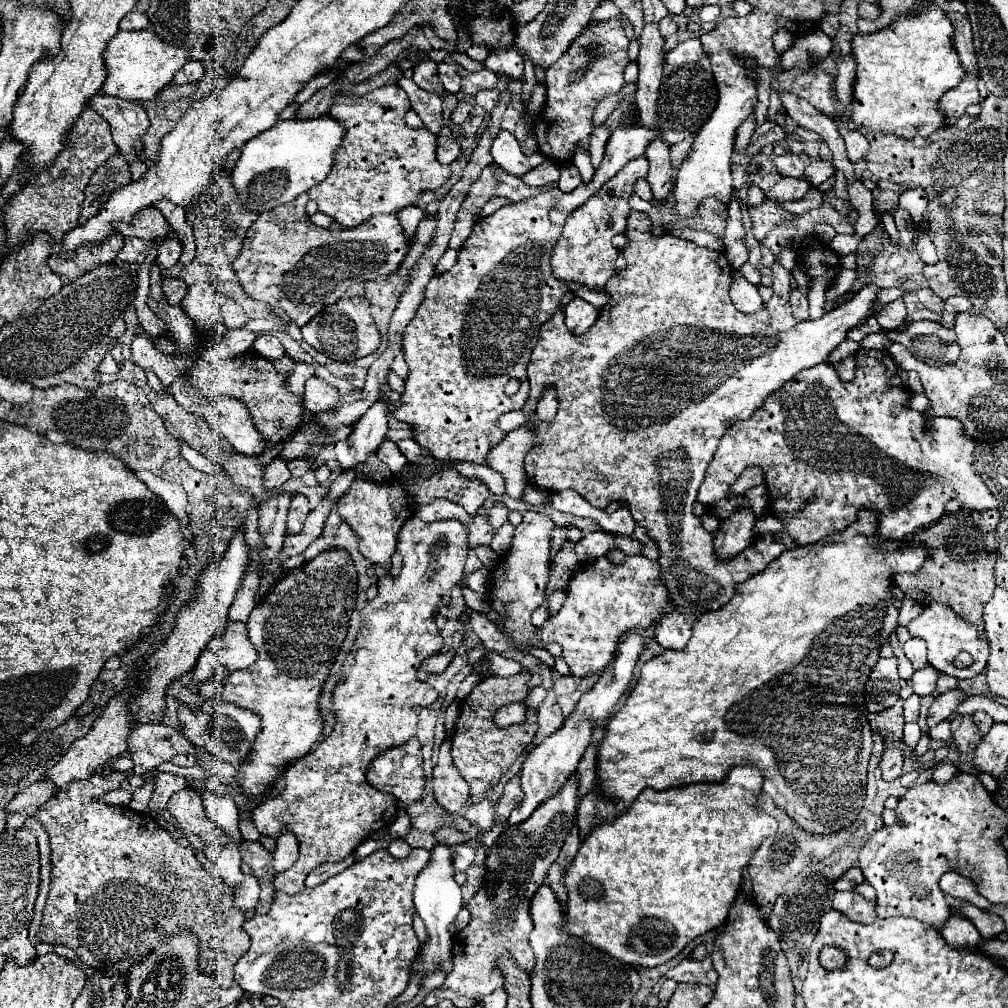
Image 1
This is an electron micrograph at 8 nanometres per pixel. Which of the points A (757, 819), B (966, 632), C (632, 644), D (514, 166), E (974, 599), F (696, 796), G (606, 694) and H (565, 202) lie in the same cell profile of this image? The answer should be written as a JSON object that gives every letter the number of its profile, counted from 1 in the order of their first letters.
{"A":1,"B":2,"C":3,"D":4,"E":5,"F":1,"G":3,"H":6}

